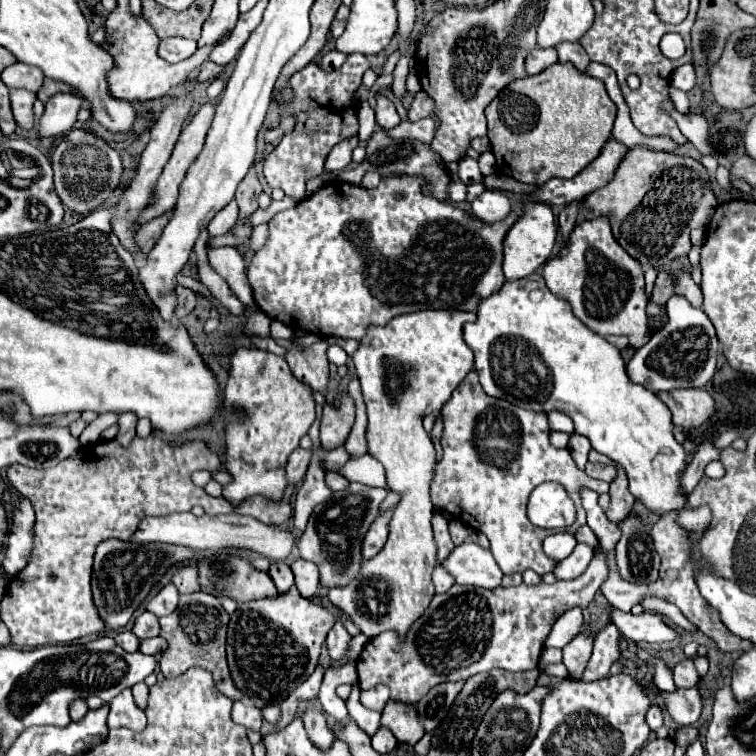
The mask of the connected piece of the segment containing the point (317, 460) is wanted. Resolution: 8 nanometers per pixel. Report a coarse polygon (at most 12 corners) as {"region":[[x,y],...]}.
{"region":[[320,423],[308,431],[314,453],[294,503],[294,527],[306,529],[318,503],[330,499],[332,489],[320,466]]}

